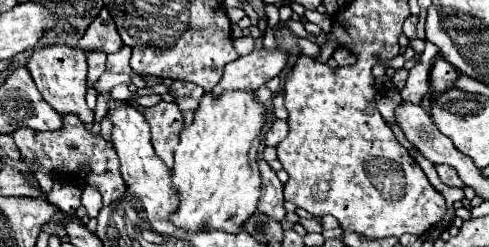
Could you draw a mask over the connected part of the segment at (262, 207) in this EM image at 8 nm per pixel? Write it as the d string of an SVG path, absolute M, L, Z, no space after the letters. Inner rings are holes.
M259 161L259 171L263 177L261 197L257 203L257 211L265 213L277 221L285 219L285 199L283 199L283 183L277 179L275 171L267 165L267 161Z

